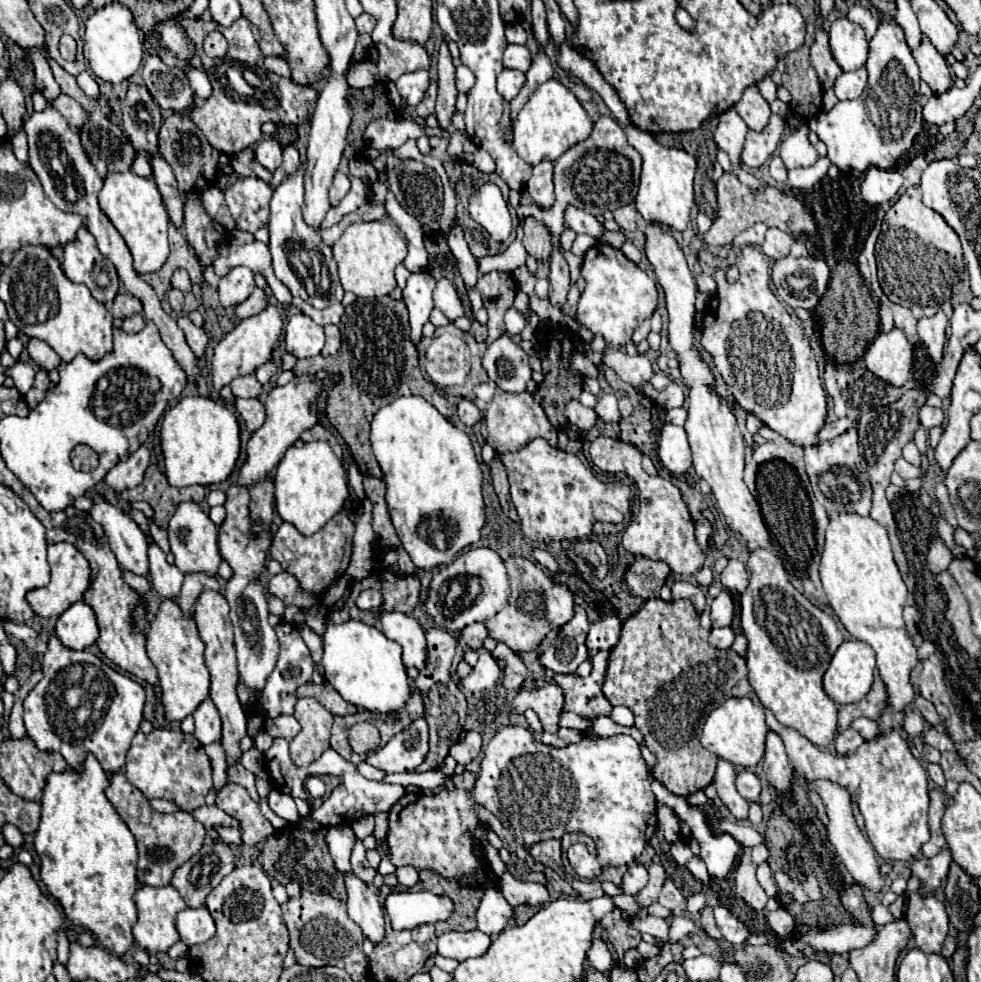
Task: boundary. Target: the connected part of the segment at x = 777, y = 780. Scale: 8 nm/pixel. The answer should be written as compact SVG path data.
M771 732L767 734L767 748L765 748L765 758L763 758L763 772L767 782L779 792L779 794L789 794L793 786L793 768L787 760L783 740L779 734Z

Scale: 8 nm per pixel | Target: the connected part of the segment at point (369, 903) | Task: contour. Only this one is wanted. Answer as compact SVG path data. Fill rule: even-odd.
M353 874L345 878L345 886L349 896L349 918L363 930L363 934L373 944L379 944L385 938L385 912L377 900L377 894Z

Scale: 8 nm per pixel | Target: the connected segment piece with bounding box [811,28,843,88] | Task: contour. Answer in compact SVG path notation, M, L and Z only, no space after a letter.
M817 28L815 32L815 44L811 46L811 64L819 74L819 80L823 88L833 88L833 82L837 76L843 74L841 66L835 62L831 48L829 48L829 36L823 28Z

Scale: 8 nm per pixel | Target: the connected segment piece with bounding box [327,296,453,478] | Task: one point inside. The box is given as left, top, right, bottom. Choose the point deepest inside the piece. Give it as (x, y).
(378, 363)

